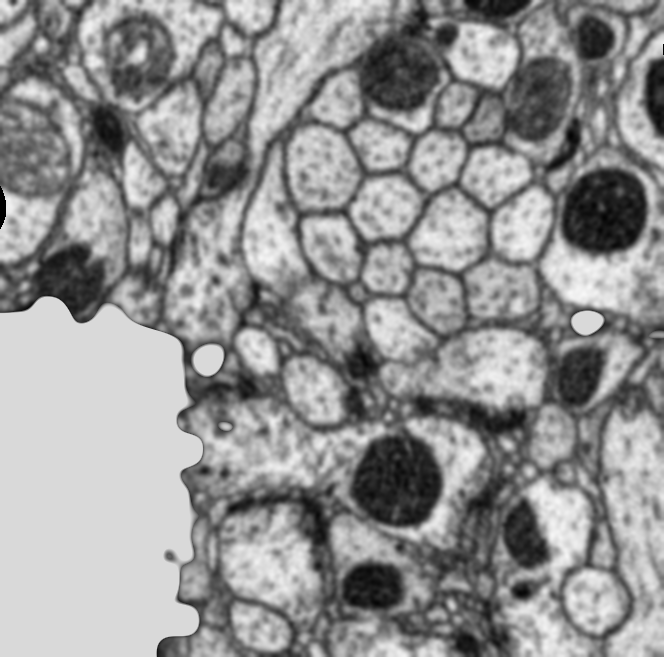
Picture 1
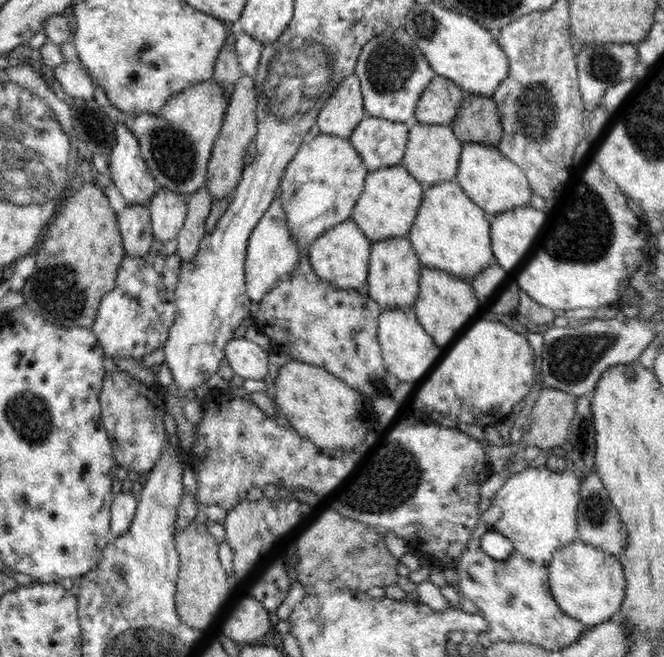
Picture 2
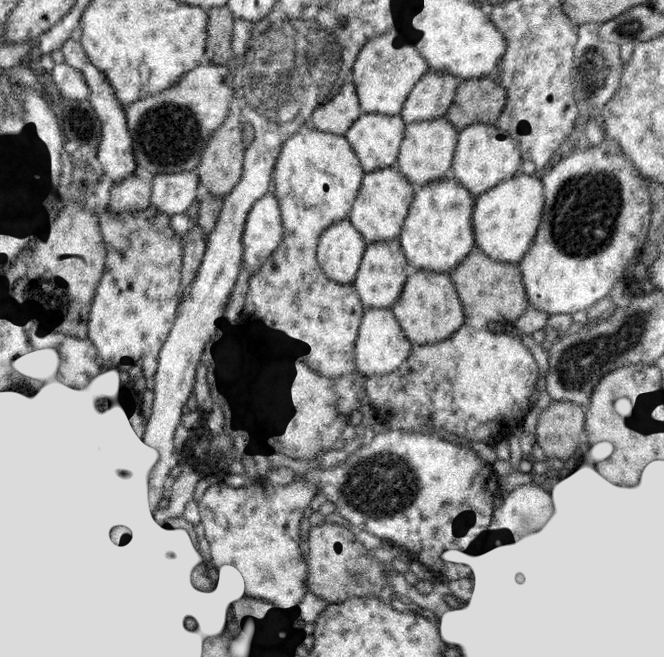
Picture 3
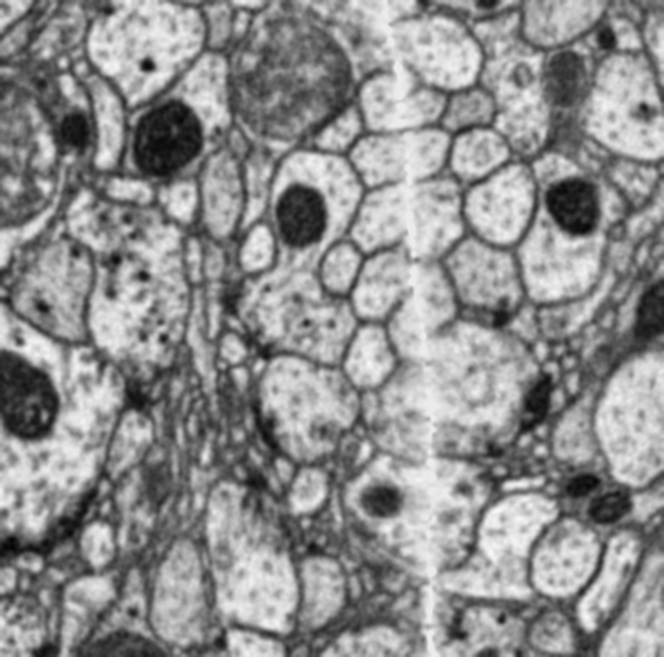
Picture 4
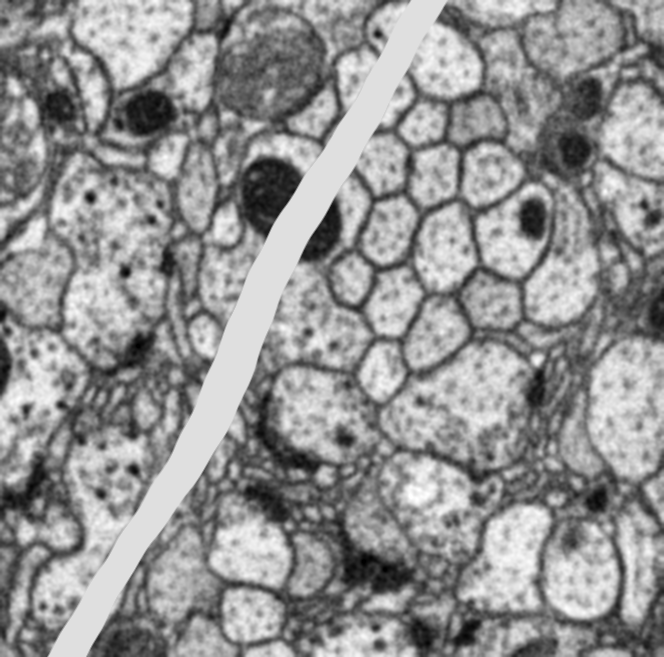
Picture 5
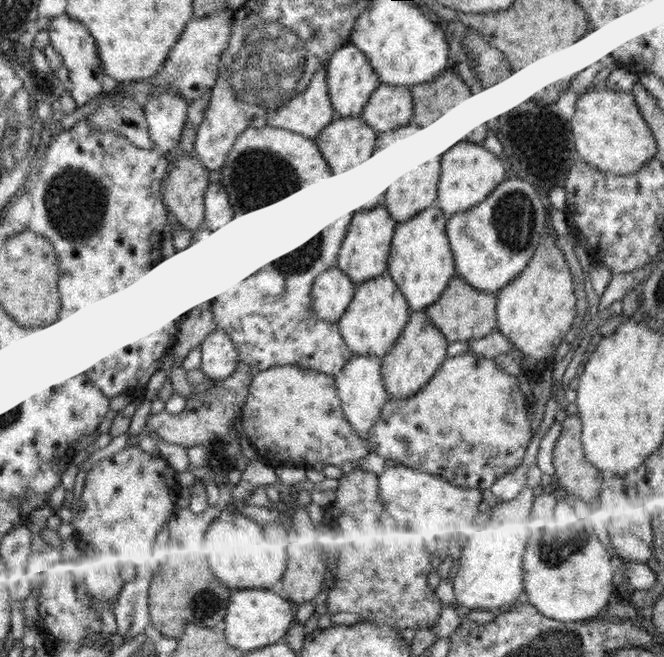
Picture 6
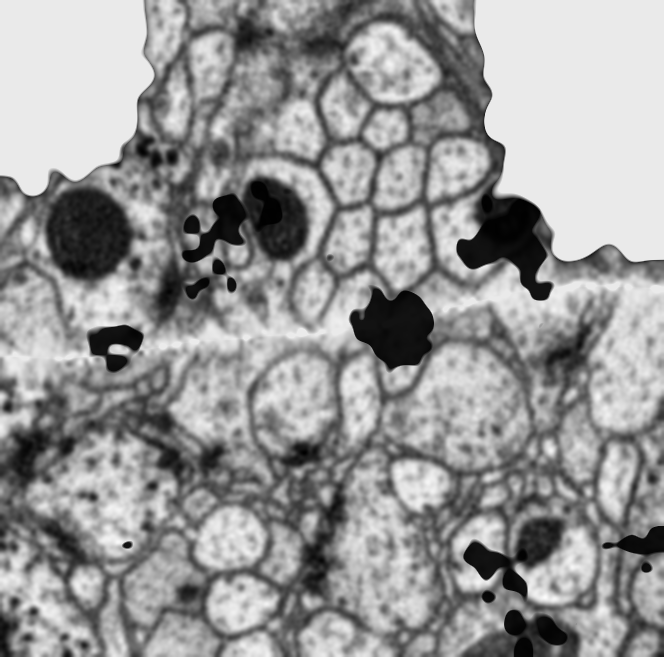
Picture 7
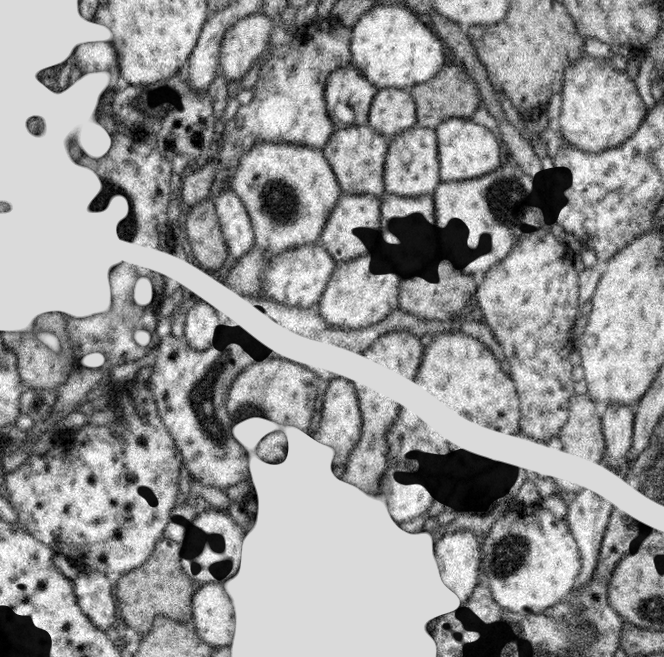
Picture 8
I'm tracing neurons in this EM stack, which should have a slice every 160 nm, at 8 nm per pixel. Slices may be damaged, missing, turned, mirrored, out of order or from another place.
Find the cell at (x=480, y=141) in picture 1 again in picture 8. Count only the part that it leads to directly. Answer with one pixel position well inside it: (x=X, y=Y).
(x=454, y=94)

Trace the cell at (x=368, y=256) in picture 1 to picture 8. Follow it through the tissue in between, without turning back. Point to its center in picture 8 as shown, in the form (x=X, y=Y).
(x=363, y=291)

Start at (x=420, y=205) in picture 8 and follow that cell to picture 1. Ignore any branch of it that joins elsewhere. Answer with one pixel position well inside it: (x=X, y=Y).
(x=451, y=237)

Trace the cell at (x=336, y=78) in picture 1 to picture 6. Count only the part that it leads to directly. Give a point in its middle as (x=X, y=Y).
(x=307, y=114)

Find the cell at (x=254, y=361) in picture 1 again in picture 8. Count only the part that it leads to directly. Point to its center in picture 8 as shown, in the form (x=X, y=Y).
(x=203, y=324)

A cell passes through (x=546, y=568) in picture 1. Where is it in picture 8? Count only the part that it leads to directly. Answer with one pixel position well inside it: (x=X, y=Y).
(x=453, y=569)

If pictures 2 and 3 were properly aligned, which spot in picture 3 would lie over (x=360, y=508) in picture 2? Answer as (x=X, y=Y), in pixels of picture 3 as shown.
(x=374, y=522)

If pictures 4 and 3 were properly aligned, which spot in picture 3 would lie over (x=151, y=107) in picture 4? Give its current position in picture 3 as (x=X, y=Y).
(x=150, y=99)

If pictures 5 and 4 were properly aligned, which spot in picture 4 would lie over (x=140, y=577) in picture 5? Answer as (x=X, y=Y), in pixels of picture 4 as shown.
(x=135, y=597)

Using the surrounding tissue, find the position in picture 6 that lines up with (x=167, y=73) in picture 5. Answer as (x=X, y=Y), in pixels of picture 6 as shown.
(x=163, y=62)

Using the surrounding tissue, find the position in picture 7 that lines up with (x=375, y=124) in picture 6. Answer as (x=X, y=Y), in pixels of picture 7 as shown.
(x=381, y=142)

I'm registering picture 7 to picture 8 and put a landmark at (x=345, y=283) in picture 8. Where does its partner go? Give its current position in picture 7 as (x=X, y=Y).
(x=333, y=305)

